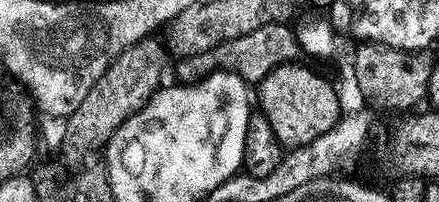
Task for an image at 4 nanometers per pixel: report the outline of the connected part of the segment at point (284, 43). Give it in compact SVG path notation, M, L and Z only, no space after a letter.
M272 25L262 27L260 31L249 33L240 39L232 39L222 43L217 49L206 51L200 55L195 55L191 59L180 62L179 75L184 84L194 85L214 75L217 71L232 71L235 75L240 75L249 85L258 85L278 67L284 67L286 63L296 62L300 58L301 48L295 38L294 30L287 25Z

